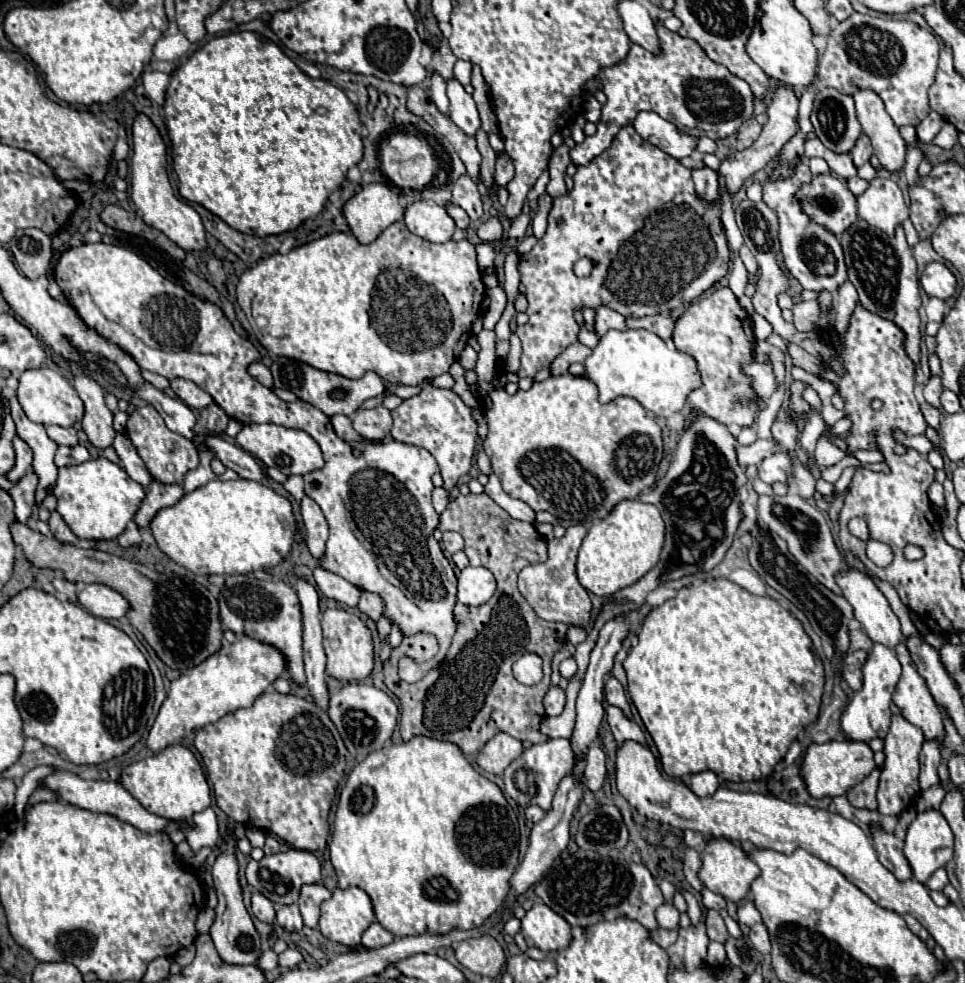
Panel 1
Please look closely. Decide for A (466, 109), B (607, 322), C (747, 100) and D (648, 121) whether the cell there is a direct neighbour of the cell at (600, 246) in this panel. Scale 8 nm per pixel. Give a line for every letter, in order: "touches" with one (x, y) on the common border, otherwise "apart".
A: apart
B: touches (612, 309)
C: touches (607, 148)
D: touches (653, 144)

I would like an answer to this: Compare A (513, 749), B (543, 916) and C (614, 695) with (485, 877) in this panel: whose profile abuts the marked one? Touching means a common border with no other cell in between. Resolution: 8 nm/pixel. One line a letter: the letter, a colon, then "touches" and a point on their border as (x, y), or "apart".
A: touches (479, 769)
B: apart
C: apart

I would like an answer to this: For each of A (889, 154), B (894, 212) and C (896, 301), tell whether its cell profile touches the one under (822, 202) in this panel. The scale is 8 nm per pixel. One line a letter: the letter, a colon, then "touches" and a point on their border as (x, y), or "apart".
A: apart
B: touches (856, 208)
C: touches (848, 227)

